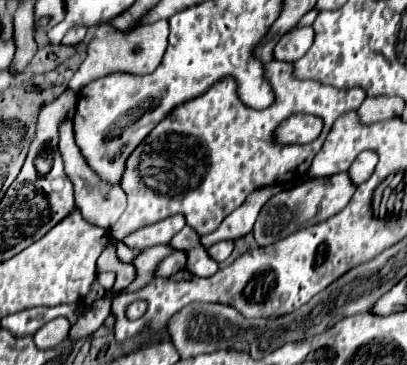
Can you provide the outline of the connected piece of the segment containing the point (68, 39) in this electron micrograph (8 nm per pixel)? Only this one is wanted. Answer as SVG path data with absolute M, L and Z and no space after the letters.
M74 28L74 32L68 32L64 36L62 44L66 44L66 46L78 46L84 40L84 36L86 36L86 28Z

